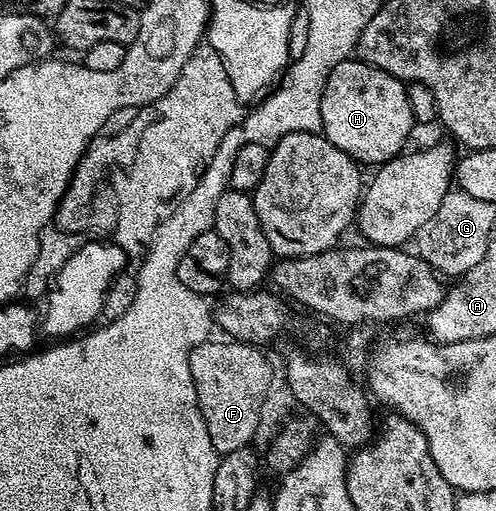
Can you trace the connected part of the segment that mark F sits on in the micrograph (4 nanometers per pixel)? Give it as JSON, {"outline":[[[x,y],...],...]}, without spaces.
{"outline":[[[208,341],[194,347],[189,353],[189,373],[193,373],[193,385],[197,389],[205,429],[209,429],[209,441],[213,441],[213,449],[220,456],[225,456],[252,442],[273,366],[259,352],[262,350],[258,346],[238,341],[215,342]]]}

